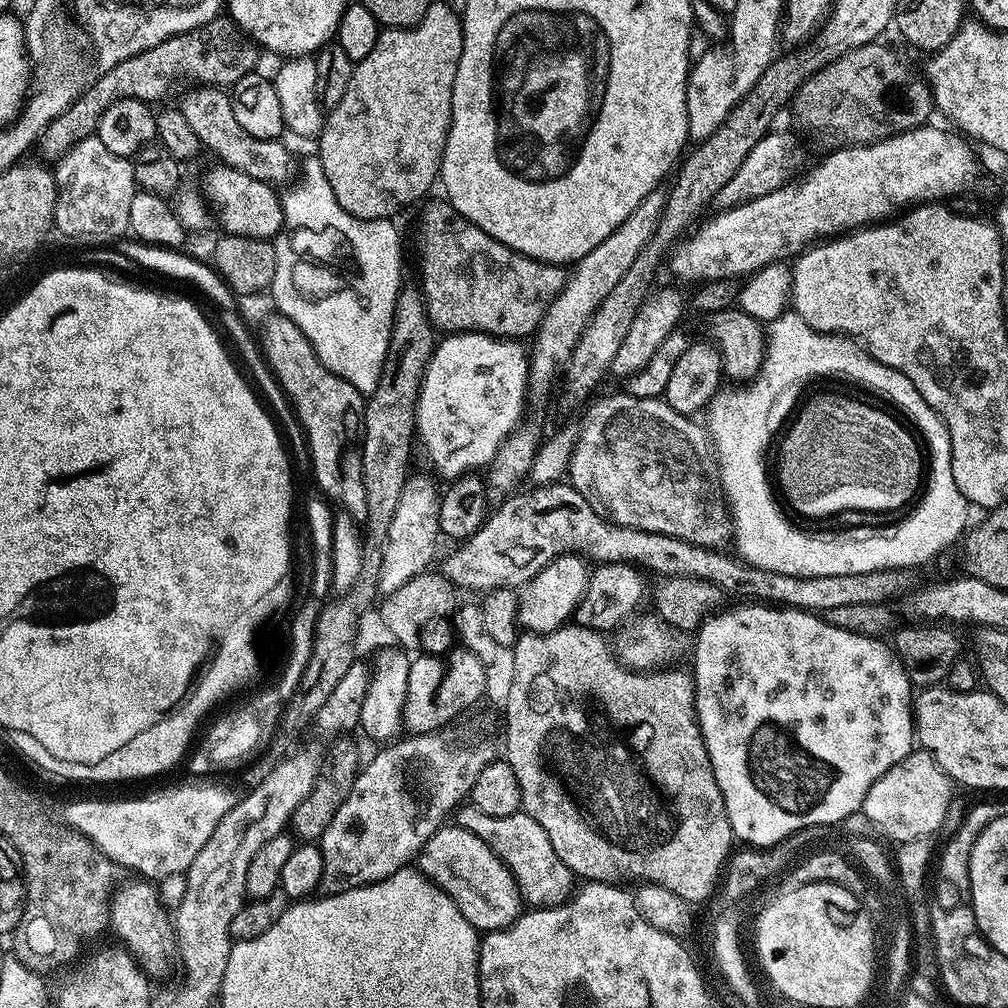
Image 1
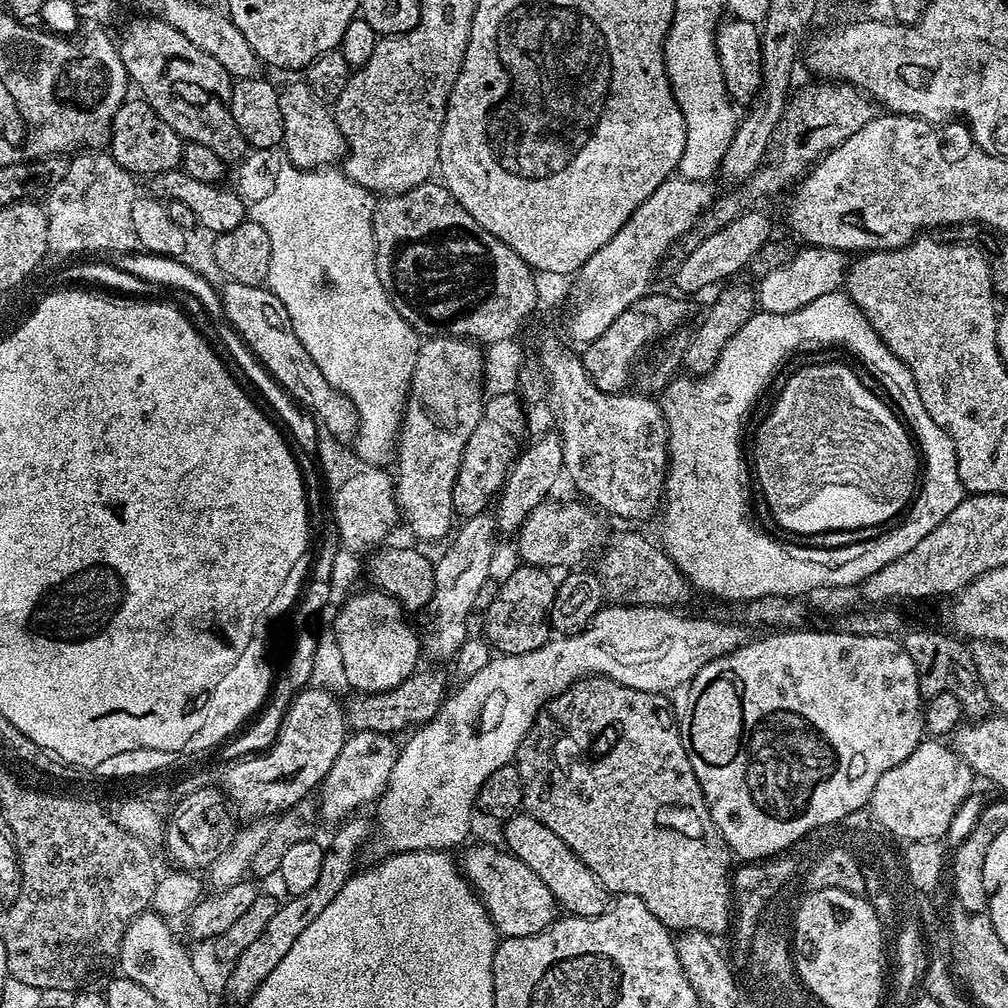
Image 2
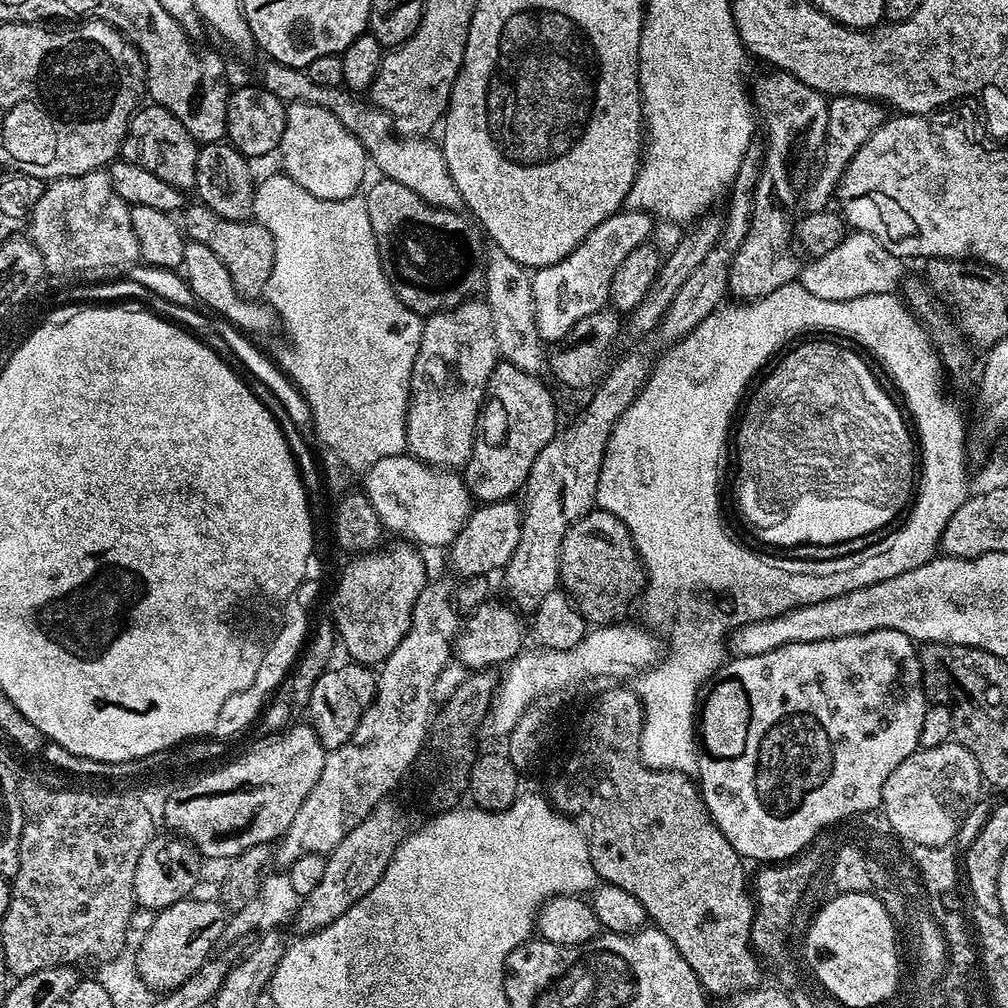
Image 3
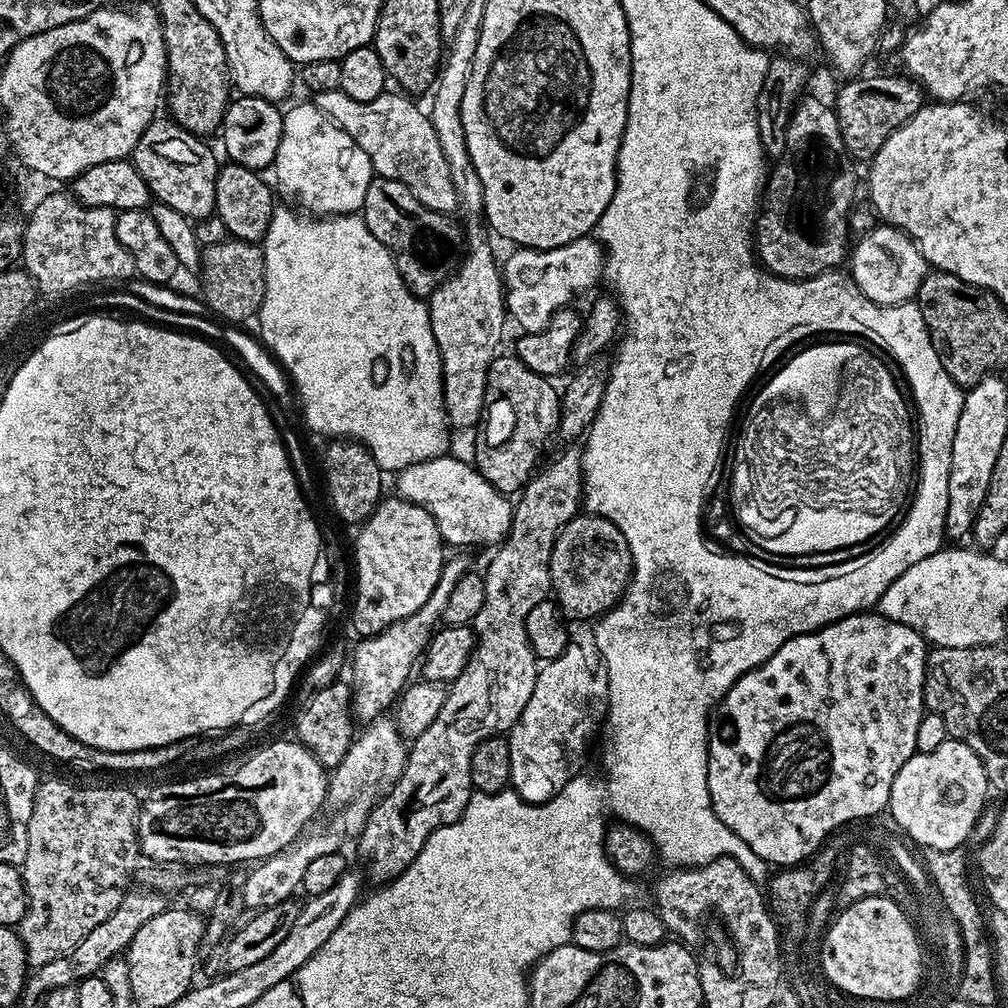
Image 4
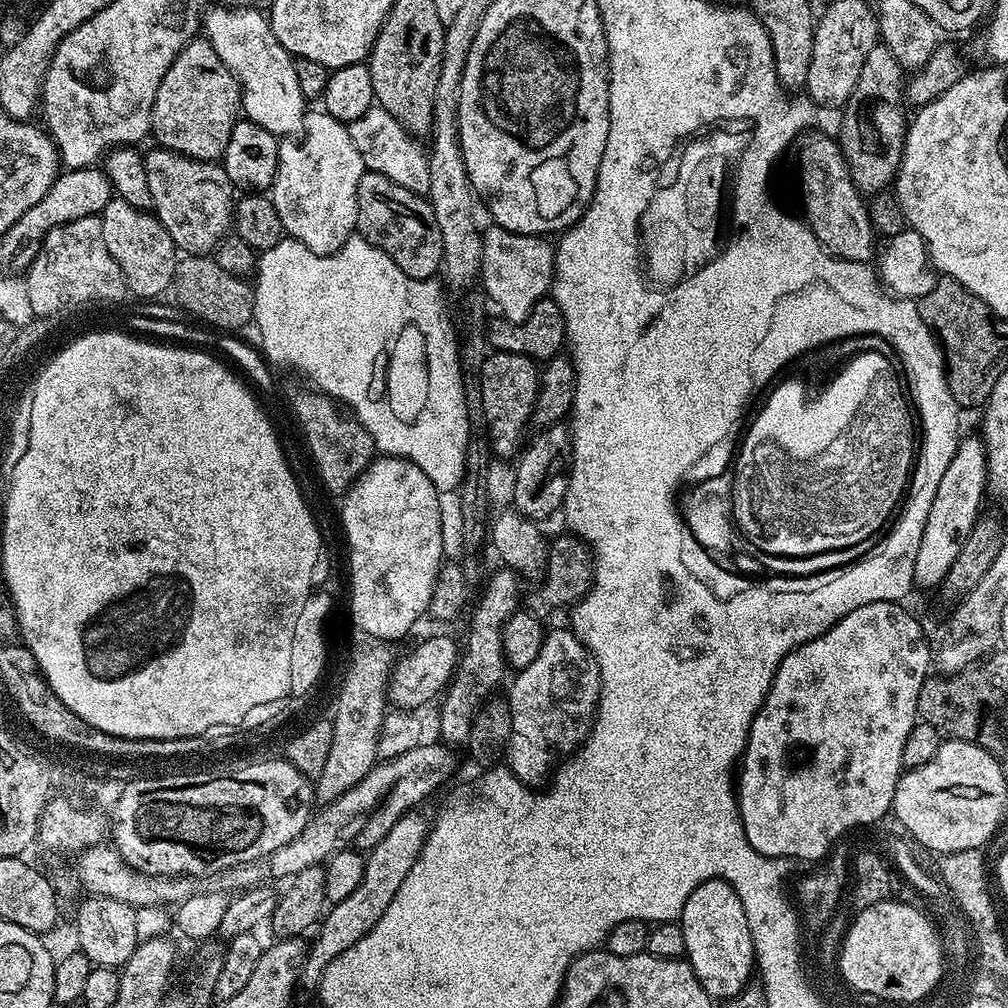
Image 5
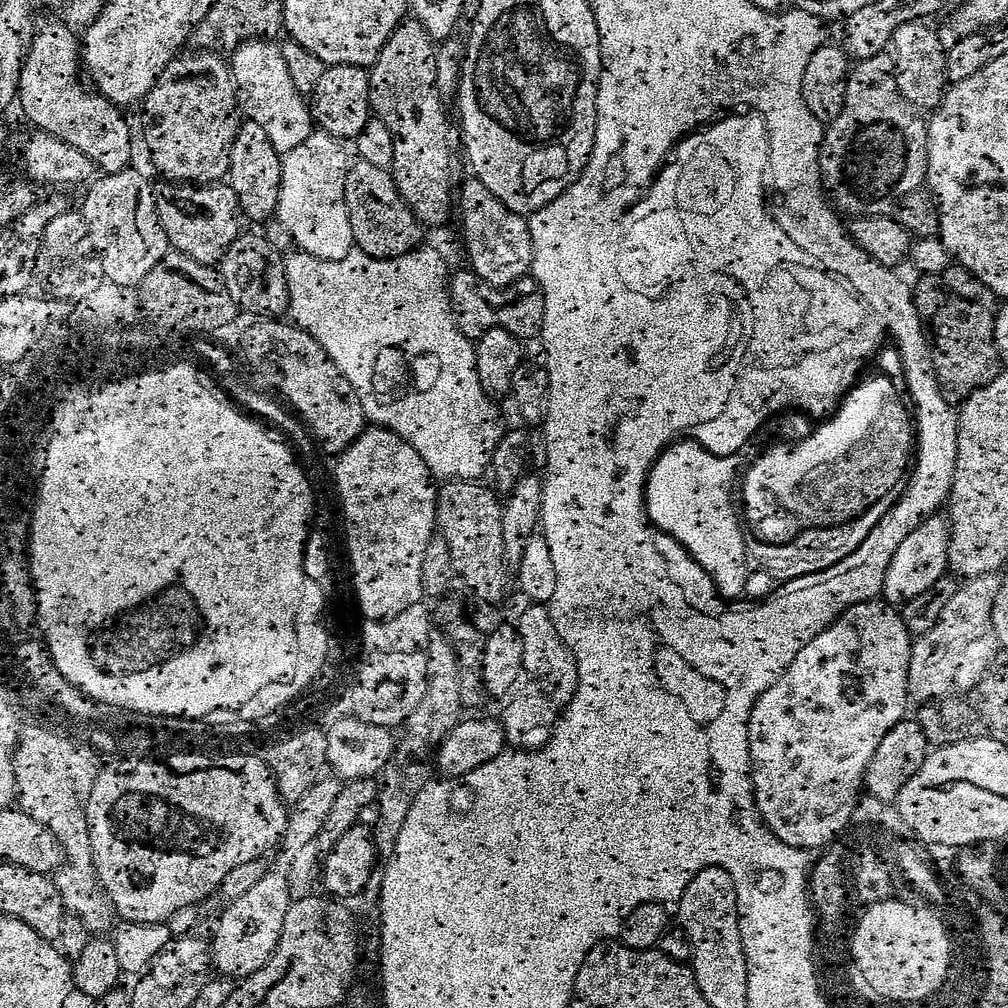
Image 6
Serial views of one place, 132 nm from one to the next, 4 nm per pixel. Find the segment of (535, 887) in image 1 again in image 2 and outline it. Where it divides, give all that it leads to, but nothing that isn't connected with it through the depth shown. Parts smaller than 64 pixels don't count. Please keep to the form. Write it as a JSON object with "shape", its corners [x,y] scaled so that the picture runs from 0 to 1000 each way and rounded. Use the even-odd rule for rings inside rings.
{"shape":[[[517,804],[499,814],[498,821],[503,844],[522,855],[522,859],[526,859],[526,863],[530,863],[530,867],[542,875],[542,883],[550,887],[553,898],[563,908],[593,911],[607,900],[608,886],[591,870],[589,863],[585,863],[585,859],[581,859],[581,855],[577,855],[577,851],[573,851],[573,847],[569,847],[569,843],[565,843],[565,839],[562,839],[554,827],[550,827],[550,823],[546,823],[546,819]]]}

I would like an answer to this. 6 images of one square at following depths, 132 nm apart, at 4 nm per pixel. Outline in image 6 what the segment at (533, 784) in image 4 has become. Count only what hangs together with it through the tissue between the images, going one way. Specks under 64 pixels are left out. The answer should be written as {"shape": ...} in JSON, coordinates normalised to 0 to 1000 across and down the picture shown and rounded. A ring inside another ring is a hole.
{"shape":[[[525,598],[523,602],[524,604],[510,615],[520,646],[520,684],[518,679],[515,686],[503,695],[505,698],[501,700],[500,710],[498,709],[500,733],[512,744],[537,742],[543,736],[553,712],[566,696],[567,689],[571,687],[571,677],[575,674],[571,654],[558,637],[548,616],[547,606],[538,599]]]}

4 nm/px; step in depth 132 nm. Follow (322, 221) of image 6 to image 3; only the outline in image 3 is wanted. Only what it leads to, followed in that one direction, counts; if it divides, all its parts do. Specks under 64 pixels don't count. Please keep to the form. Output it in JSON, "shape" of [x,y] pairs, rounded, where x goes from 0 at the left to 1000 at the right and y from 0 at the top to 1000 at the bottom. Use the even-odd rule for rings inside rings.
{"shape":[[[286,103],[284,107],[284,125],[282,135],[278,138],[276,155],[282,158],[281,170],[300,188],[312,192],[317,198],[342,198],[354,193],[358,188],[357,182],[361,179],[361,166],[367,160],[362,152],[359,141],[348,135],[319,105],[311,103]]]}

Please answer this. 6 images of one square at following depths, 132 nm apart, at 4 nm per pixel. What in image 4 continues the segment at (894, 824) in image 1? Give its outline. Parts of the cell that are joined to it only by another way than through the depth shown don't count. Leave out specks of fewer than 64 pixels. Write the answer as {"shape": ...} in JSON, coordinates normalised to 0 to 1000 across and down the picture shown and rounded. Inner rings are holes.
{"shape":[[[937,734],[935,740],[926,746],[910,746],[891,764],[887,780],[883,784],[880,805],[885,806],[885,813],[906,833],[914,837],[914,842],[946,843],[959,838],[960,828],[968,821],[972,813],[972,805],[976,802],[976,793],[982,787],[980,769],[976,767],[974,756],[962,740],[952,734]]]}

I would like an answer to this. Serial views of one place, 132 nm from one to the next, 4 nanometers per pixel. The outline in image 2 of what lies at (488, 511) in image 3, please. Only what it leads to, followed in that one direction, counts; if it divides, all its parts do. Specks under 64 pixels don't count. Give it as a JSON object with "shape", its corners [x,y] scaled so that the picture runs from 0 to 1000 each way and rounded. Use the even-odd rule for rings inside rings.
{"shape":[[[548,429],[548,431],[534,436],[530,440],[525,439],[513,452],[492,496],[495,500],[493,506],[490,506],[490,511],[492,523],[497,529],[513,529],[526,509],[545,495],[549,489],[547,487],[556,472],[558,474],[560,470],[558,438],[555,430]]]}

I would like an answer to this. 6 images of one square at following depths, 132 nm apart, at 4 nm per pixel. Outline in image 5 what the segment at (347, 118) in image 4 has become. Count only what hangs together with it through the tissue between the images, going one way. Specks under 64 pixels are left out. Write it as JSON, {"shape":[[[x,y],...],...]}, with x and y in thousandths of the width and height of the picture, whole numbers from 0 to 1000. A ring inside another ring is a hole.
{"shape":[[[370,105],[359,113],[359,117],[351,117],[344,120],[345,132],[347,138],[351,140],[351,146],[354,147],[355,153],[359,153],[359,161],[362,168],[367,171],[374,171],[387,181],[395,181],[408,190],[424,192],[427,188],[427,161],[425,160],[426,152],[423,150],[416,138],[404,131],[383,108],[376,105]]]}

